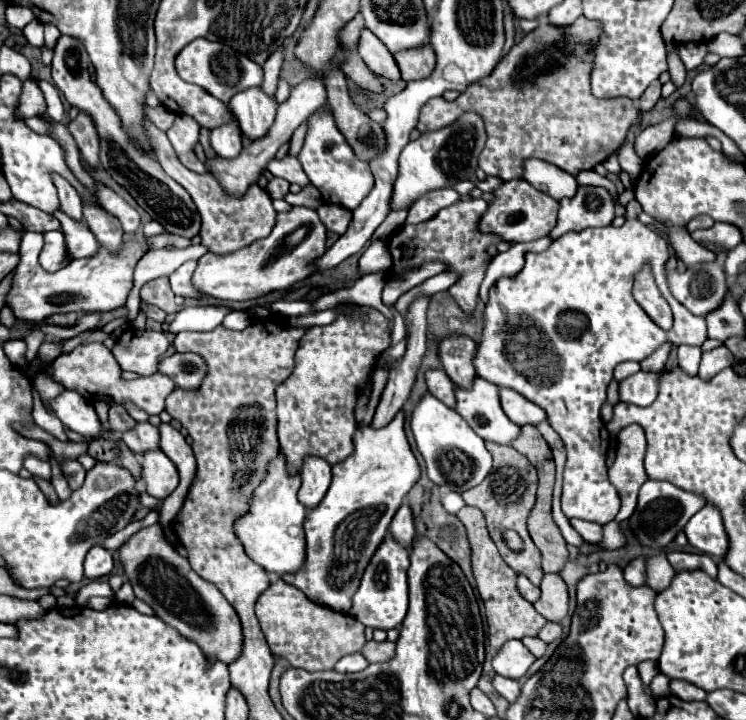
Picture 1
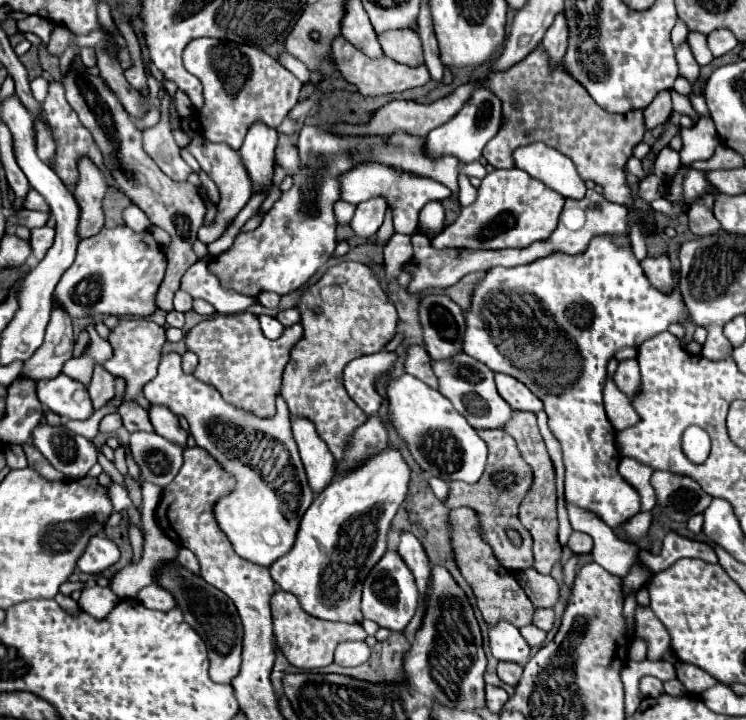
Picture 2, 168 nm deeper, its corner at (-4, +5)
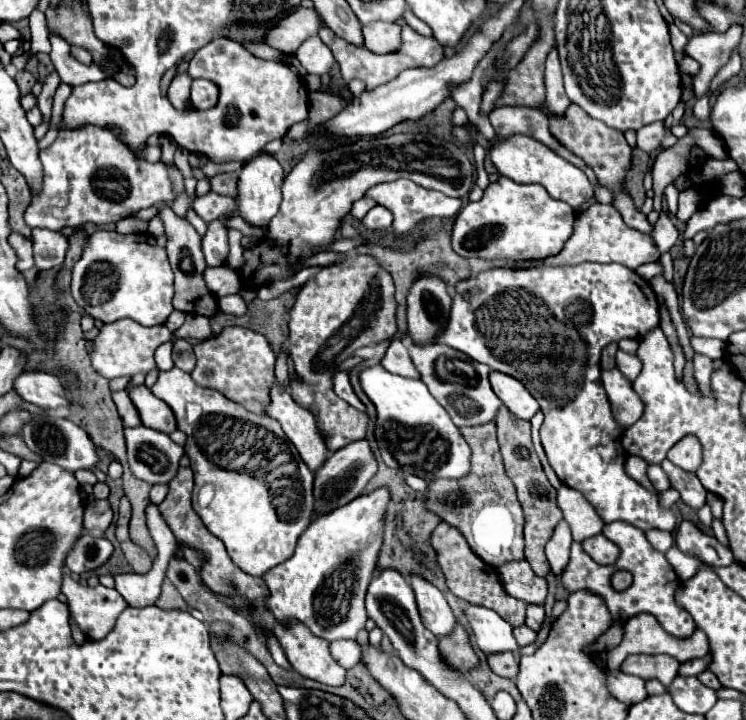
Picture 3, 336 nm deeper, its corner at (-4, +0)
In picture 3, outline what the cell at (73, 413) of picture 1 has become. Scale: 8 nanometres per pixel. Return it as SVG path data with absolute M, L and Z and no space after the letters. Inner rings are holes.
M24 371L14 379L12 389L28 403L34 403L42 409L68 407L70 399L66 397L64 385L56 375L40 371Z

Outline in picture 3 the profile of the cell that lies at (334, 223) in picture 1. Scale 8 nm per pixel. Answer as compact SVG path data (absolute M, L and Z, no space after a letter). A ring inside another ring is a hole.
M364 197L364 199L360 199L360 201L356 201L356 203L352 205L352 211L350 211L350 213L352 213L356 219L362 219L372 207L374 207L374 201Z

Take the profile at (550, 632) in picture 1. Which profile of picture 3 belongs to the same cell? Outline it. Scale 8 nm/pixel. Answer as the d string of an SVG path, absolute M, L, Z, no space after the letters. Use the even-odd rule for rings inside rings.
M528 605L526 607L526 625L538 631L544 625L544 607L542 605Z

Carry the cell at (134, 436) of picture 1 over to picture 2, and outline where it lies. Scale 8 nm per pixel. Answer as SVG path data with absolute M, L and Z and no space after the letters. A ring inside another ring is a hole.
M120 404L118 408L122 420L124 420L124 428L132 434L132 432L154 432L152 422L148 418L148 412L138 406L138 404Z

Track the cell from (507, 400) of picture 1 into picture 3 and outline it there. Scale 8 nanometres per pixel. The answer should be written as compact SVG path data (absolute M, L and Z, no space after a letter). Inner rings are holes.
M490 371L490 385L498 399L510 409L518 419L530 419L540 407L530 391L516 379L500 371Z

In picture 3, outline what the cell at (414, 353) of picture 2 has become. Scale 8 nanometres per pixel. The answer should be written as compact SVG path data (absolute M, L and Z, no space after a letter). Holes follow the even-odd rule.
M400 339L390 341L390 347L386 349L380 363L390 373L396 373L396 375L402 375L408 379L418 379L418 371L414 369L410 355L408 355L408 349L404 347L404 343Z

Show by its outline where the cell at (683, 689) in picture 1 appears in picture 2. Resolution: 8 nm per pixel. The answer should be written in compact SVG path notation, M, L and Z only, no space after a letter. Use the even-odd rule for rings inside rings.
M678 662L676 664L676 676L684 684L686 692L688 694L694 694L694 696L700 694L700 688L712 688L716 684L716 680L710 674L706 674L698 666L684 664L684 662Z

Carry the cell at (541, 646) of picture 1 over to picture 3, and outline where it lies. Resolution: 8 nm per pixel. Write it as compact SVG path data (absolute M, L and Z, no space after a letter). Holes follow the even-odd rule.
M520 625L514 629L514 637L518 641L518 645L526 647L526 645L532 645L536 641L536 633L532 629L526 629L526 625Z

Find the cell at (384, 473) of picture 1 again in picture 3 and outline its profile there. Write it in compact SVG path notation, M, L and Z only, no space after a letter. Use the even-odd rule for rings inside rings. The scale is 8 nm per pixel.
M378 489L346 503L342 509L334 509L334 513L316 517L308 525L294 555L264 575L268 587L266 609L278 623L300 621L326 641L356 639L368 619L364 597L382 547L386 501L390 501L386 489Z

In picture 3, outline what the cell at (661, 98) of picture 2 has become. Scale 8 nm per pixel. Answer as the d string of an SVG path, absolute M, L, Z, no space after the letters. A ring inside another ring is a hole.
M658 121L654 125L648 125L648 127L642 127L638 131L638 149L646 151L646 153L654 153L660 149L660 141L664 139L666 135L666 129L664 129L664 123Z

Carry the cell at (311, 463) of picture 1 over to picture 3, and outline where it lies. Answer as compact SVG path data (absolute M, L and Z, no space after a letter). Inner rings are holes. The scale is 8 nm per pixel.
M274 383L270 387L270 403L266 407L266 415L280 421L286 437L294 443L310 471L316 471L324 463L328 447L318 433L314 415L298 407L298 403L282 385Z

